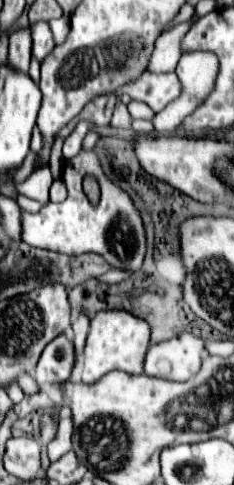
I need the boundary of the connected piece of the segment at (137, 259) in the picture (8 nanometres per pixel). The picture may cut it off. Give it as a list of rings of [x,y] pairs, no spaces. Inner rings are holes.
[[[82,149],[76,157],[66,159],[62,167],[62,181],[66,183],[66,189],[68,189],[68,197],[64,203],[50,203],[42,207],[38,213],[22,211],[22,241],[32,247],[42,247],[52,251],[68,253],[70,249],[70,255],[98,253],[112,267],[138,271],[146,257],[146,229],[144,229],[142,215],[138,207],[134,205],[134,201],[130,199],[130,195],[106,177],[96,151]],[[88,173],[98,177],[100,191],[102,191],[102,197],[96,209],[88,203],[82,191],[82,179]]]

